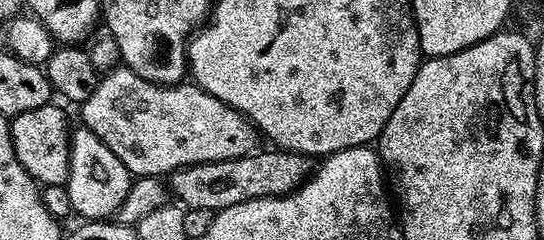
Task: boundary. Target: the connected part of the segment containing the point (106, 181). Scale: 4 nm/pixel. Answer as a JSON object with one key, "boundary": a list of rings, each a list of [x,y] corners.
{"boundary":[[[79,126],[70,137],[70,172],[64,186],[68,189],[68,197],[72,197],[72,212],[75,216],[83,215],[86,221],[106,221],[117,216],[120,205],[124,205],[124,197],[128,197],[128,189],[132,182],[130,170],[92,133],[87,127]]]}

